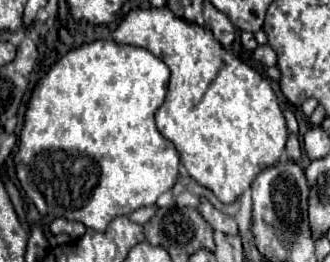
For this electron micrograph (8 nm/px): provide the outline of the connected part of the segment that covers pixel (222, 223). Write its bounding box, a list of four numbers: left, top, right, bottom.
[197,202,237,234]

